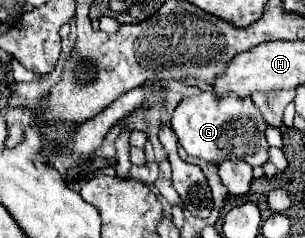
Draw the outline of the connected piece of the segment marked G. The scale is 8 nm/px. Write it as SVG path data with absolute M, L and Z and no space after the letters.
M202 92L198 96L184 98L172 114L172 130L178 136L180 146L190 156L212 164L232 158L244 160L252 166L262 166L268 160L268 142L264 138L266 122L248 96L216 96L214 92Z

